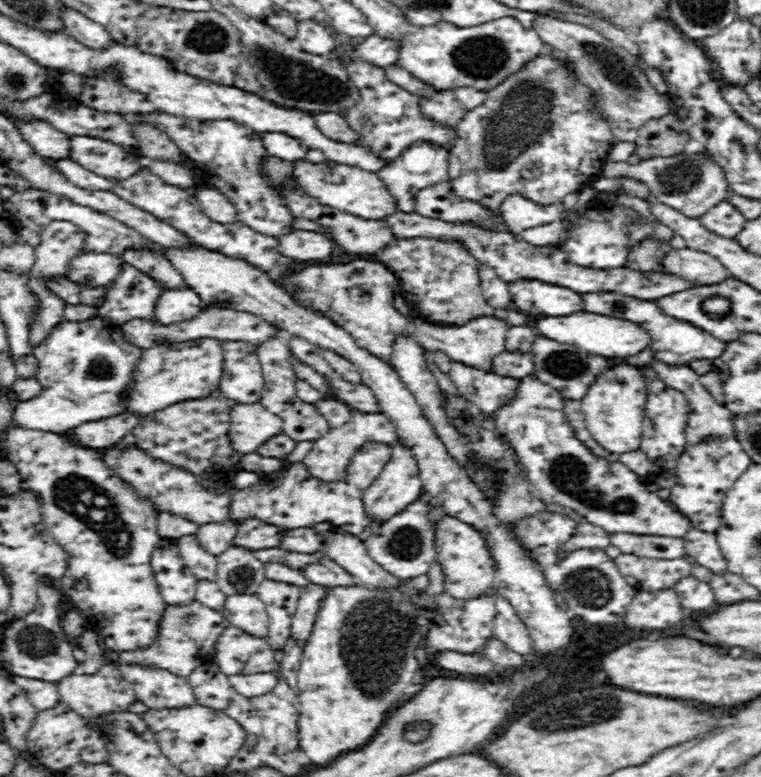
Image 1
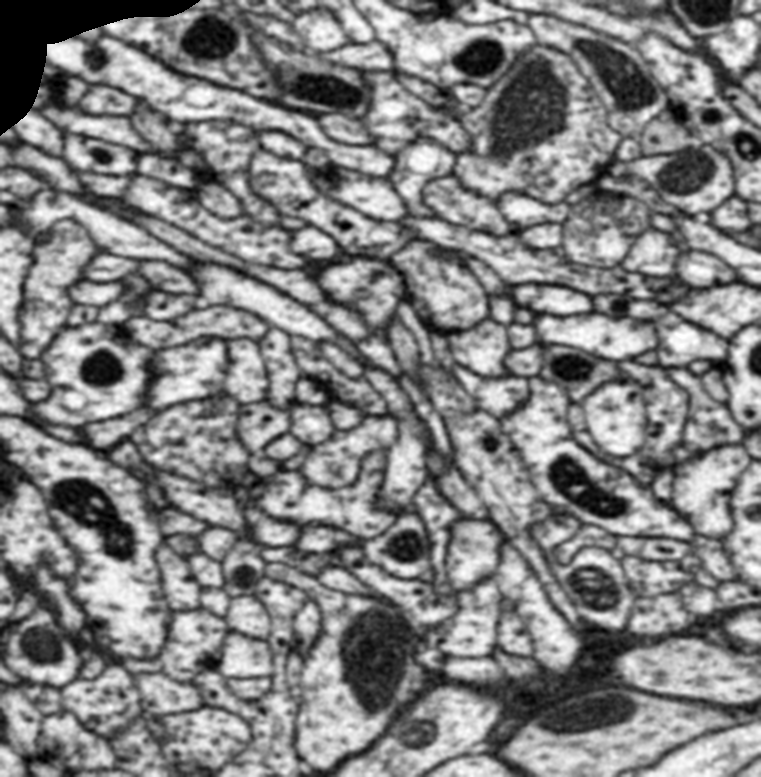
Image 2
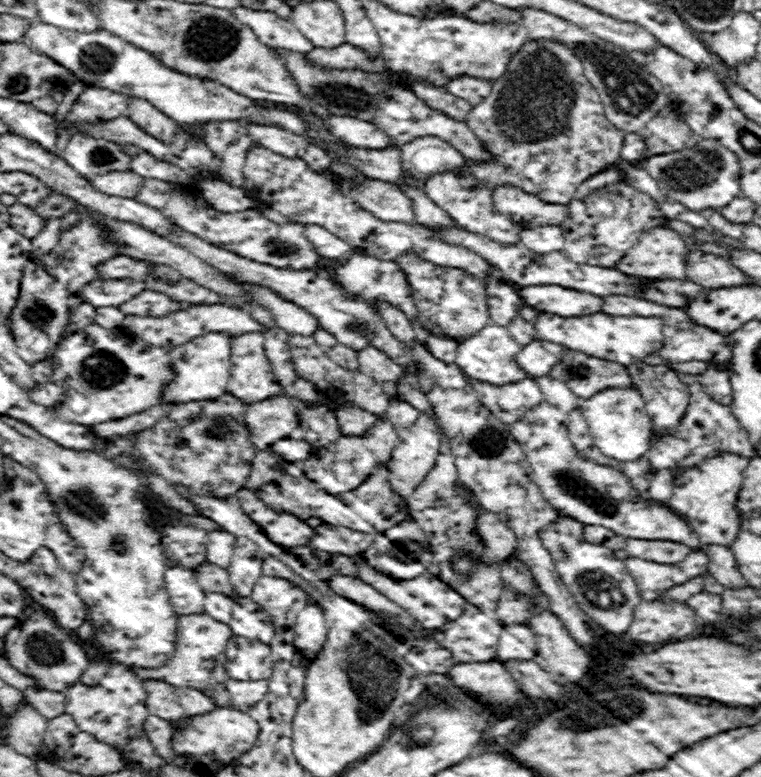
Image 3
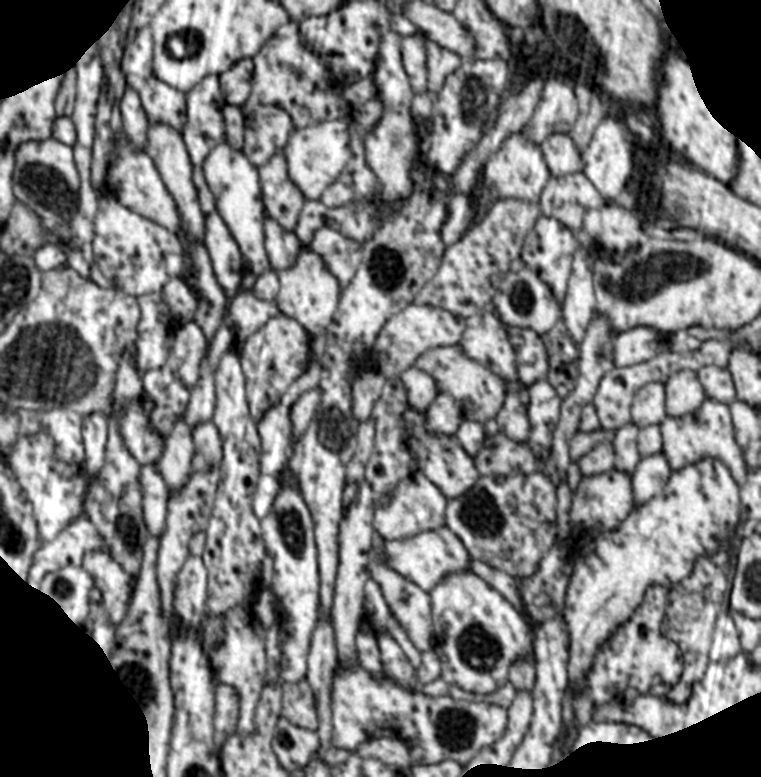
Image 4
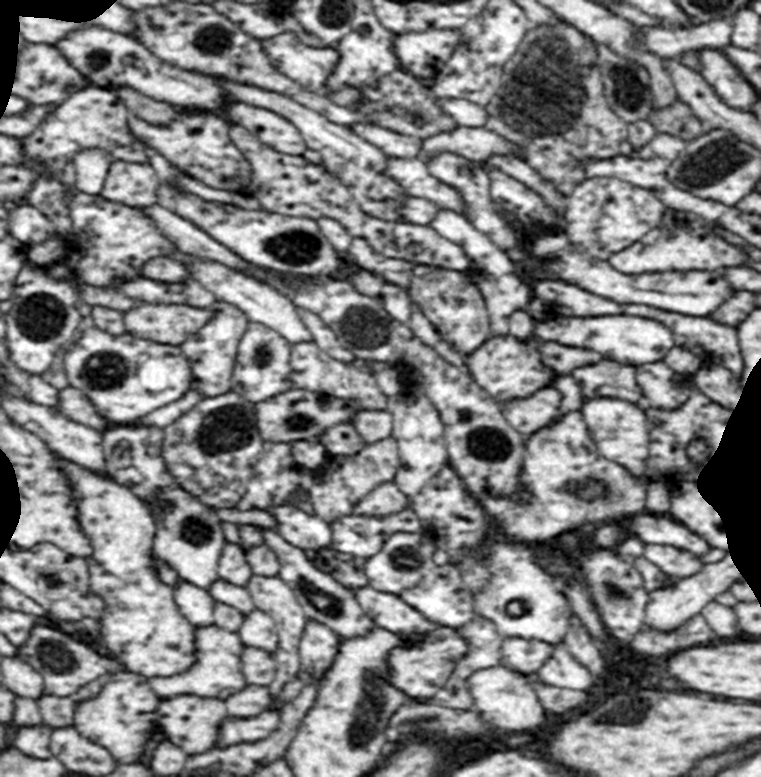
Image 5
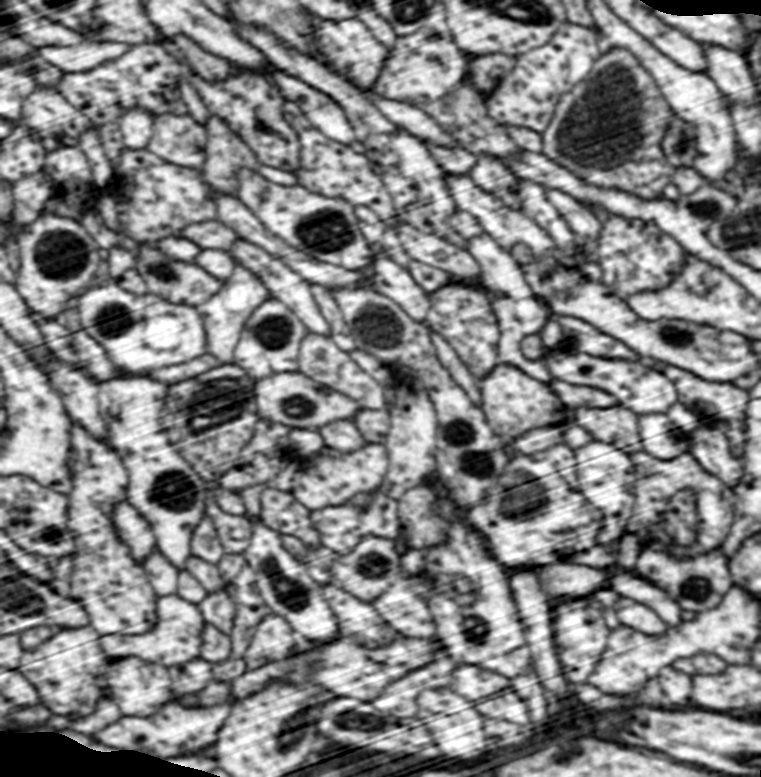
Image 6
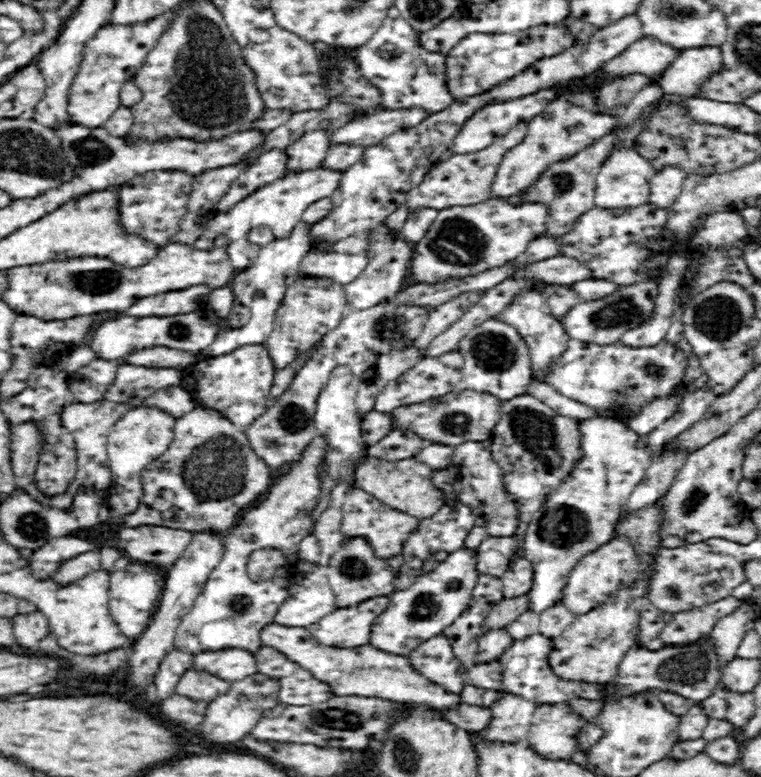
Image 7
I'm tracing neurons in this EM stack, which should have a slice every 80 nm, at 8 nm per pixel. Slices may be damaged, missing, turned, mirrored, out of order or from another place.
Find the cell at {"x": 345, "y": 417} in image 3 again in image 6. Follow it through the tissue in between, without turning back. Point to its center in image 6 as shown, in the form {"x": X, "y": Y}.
{"x": 374, "y": 425}

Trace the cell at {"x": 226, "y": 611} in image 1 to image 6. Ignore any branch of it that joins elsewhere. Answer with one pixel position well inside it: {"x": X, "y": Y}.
{"x": 218, "y": 608}

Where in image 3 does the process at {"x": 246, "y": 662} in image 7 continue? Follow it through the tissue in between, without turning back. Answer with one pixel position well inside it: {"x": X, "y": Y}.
{"x": 518, "y": 642}

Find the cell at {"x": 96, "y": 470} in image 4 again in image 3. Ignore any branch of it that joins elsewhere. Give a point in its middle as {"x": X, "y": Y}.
{"x": 438, "y": 98}

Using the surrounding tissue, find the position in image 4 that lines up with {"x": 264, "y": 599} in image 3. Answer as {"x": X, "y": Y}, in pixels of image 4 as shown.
{"x": 620, "y": 408}

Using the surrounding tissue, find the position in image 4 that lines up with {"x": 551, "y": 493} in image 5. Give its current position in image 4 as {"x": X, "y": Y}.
{"x": 405, "y": 190}

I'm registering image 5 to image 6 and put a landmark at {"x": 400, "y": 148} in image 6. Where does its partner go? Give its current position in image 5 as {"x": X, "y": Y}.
{"x": 355, "y": 149}

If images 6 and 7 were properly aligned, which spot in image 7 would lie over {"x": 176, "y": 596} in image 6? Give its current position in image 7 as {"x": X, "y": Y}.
{"x": 541, "y": 631}

